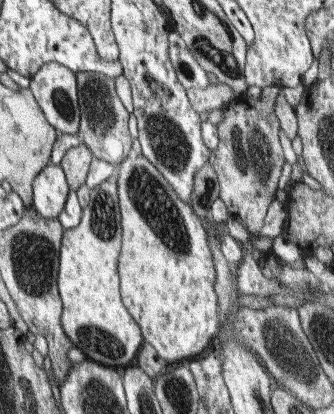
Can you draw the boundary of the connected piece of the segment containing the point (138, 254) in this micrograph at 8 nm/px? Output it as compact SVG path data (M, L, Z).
M143 154L125 158L117 165L116 172L122 229L118 259L122 301L130 315L134 315L143 341L150 343L161 358L167 362L187 362L194 355L200 355L221 333L215 290L216 264L212 248L208 248L208 233L190 205L178 198L166 178Z

